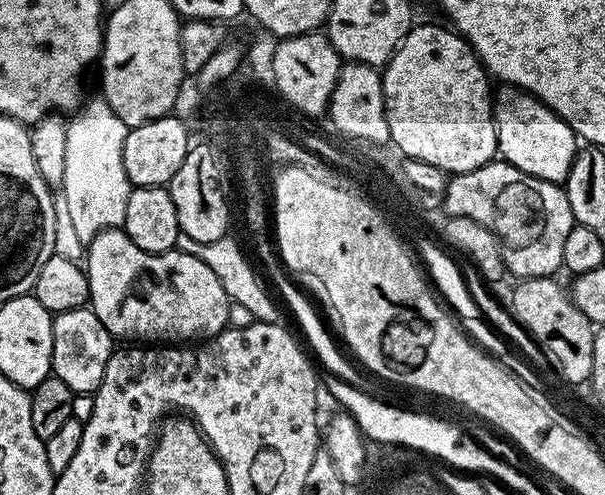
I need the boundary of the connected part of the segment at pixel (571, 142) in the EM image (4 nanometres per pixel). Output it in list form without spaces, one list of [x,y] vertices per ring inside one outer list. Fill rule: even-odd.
[[[504,85],[499,89],[501,91],[495,92],[492,105],[492,119],[496,123],[496,146],[499,158],[505,163],[522,169],[522,173],[530,173],[542,181],[563,184],[564,180],[568,178],[570,165],[578,150],[578,136],[572,126],[557,117],[545,103],[540,102],[539,99],[533,99],[520,88]]]

